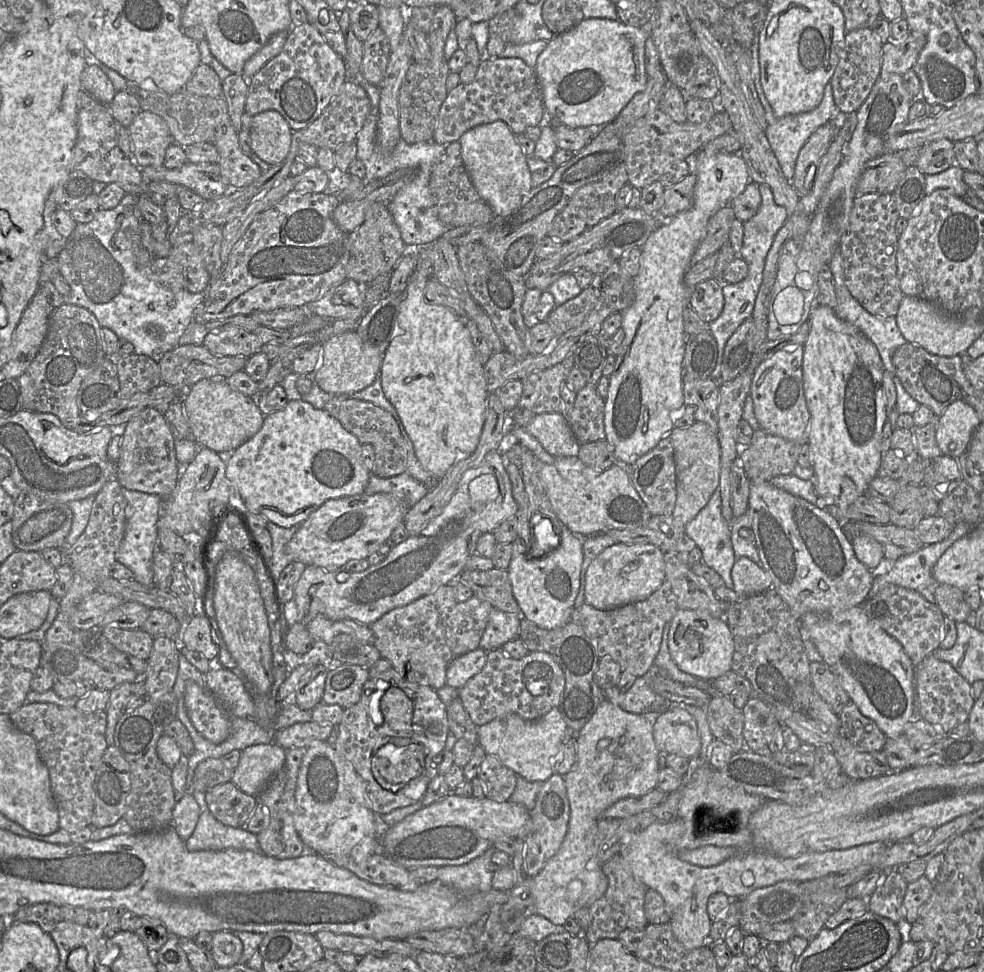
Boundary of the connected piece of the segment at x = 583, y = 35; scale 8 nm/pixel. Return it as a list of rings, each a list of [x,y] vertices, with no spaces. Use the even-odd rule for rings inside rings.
[[[606,18],[583,19],[573,29],[555,35],[538,56],[535,72],[547,123],[589,128],[596,135],[613,121],[634,97],[645,90],[647,28]]]

